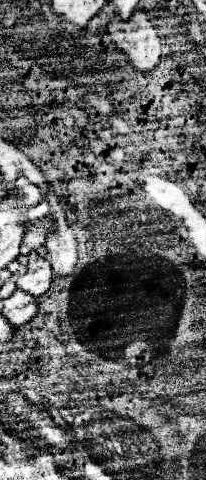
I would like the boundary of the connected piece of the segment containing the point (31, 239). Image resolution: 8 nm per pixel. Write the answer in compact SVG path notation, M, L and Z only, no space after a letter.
M42 217L42 219L32 221L24 233L24 239L22 239L22 245L20 245L20 253L28 255L34 249L46 247L48 237L54 235L54 233L56 233L56 221L52 217Z

